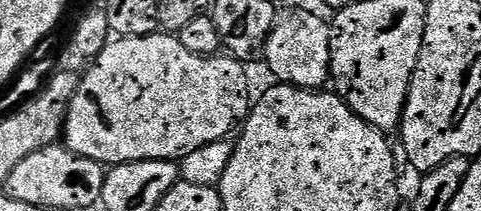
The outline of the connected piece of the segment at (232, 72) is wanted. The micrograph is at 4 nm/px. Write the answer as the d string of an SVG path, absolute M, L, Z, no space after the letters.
M161 30L151 36L110 39L109 45L80 77L77 92L71 98L69 112L65 115L64 143L75 154L106 166L136 160L180 162L187 154L195 154L195 150L232 137L238 131L251 107L249 76L245 68L242 61L234 60L228 54L195 54L187 50L176 35Z

